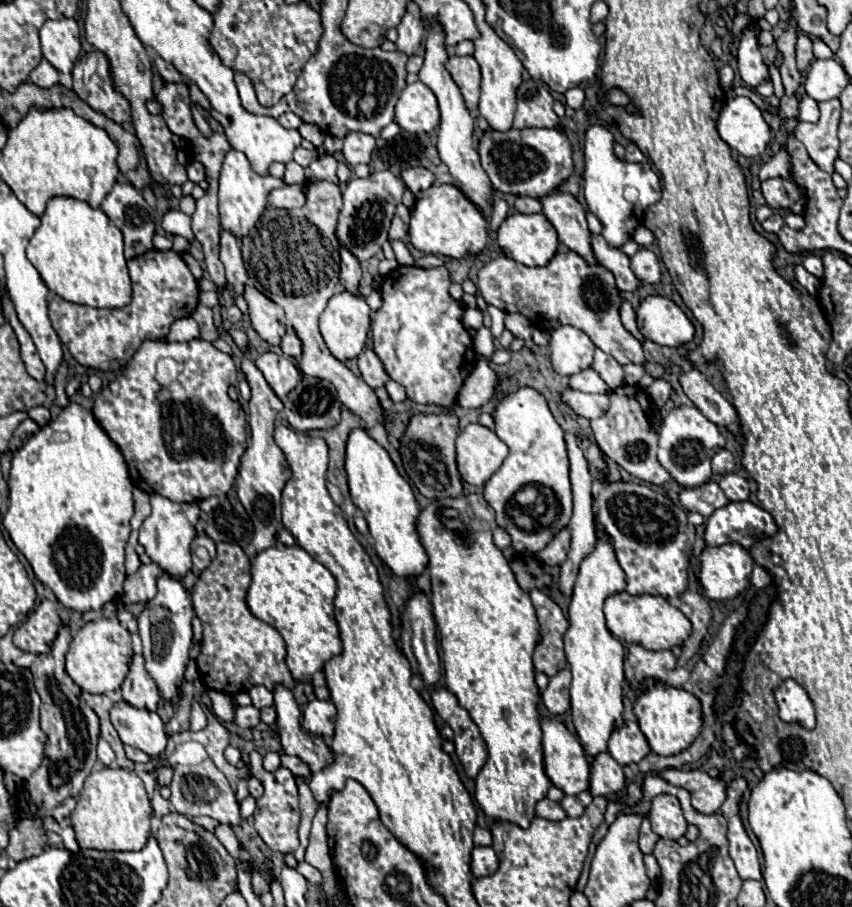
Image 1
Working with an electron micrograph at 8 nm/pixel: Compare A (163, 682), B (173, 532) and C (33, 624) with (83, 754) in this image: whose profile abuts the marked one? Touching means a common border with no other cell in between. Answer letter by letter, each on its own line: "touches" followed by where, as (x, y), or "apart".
A: apart
B: apart
C: touches (53, 641)

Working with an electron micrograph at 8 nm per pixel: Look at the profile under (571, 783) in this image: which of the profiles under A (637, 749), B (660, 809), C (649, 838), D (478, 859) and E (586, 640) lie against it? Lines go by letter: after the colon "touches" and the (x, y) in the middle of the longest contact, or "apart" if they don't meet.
A: apart
B: apart
C: apart
D: apart
E: touches (582, 746)

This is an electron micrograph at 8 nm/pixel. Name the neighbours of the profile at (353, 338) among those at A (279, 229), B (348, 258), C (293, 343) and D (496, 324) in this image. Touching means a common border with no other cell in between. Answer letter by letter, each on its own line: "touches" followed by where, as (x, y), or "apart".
A: touches (321, 332)
B: touches (351, 291)
C: apart
D: apart

